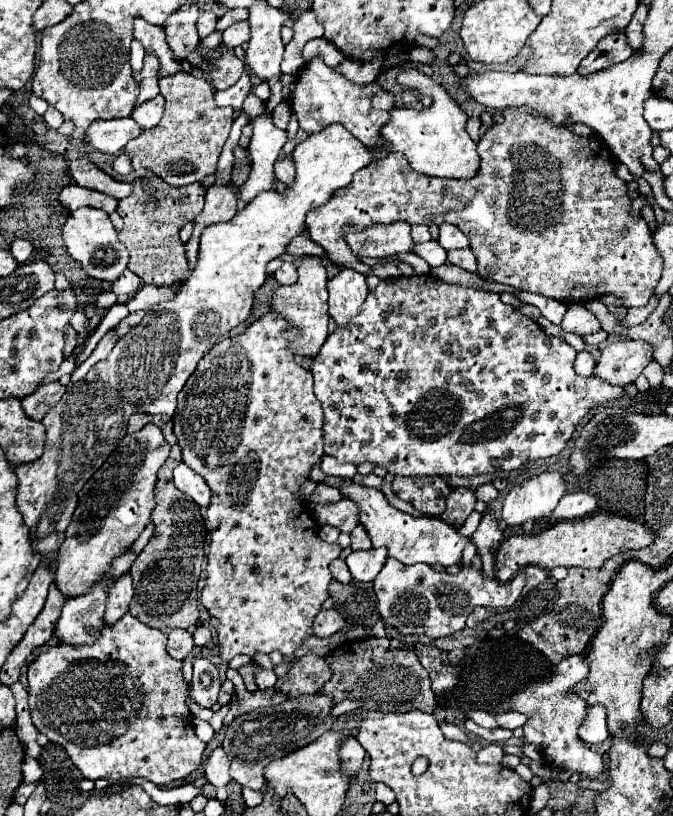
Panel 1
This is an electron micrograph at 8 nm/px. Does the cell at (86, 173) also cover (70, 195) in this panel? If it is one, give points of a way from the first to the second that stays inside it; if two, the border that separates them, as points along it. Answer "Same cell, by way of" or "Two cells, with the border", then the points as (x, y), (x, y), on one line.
Two cells, with the border (73, 182), (83, 188), (108, 194), (119, 201)

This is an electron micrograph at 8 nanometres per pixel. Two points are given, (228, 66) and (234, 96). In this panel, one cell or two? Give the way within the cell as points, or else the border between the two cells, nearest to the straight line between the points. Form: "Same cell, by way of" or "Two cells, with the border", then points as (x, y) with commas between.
Two cells, with the border (216, 91), (223, 91), (227, 88), (230, 88), (231, 86), (234, 86), (239, 81), (239, 78), (241, 78), (245, 66)

